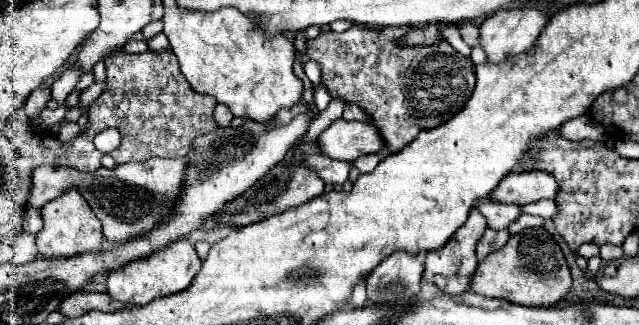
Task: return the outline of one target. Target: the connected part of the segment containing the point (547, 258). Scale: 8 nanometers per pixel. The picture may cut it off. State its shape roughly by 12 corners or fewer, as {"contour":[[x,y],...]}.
{"contour":[[544,227],[510,235],[478,263],[470,289],[520,305],[570,291],[564,253]]}

